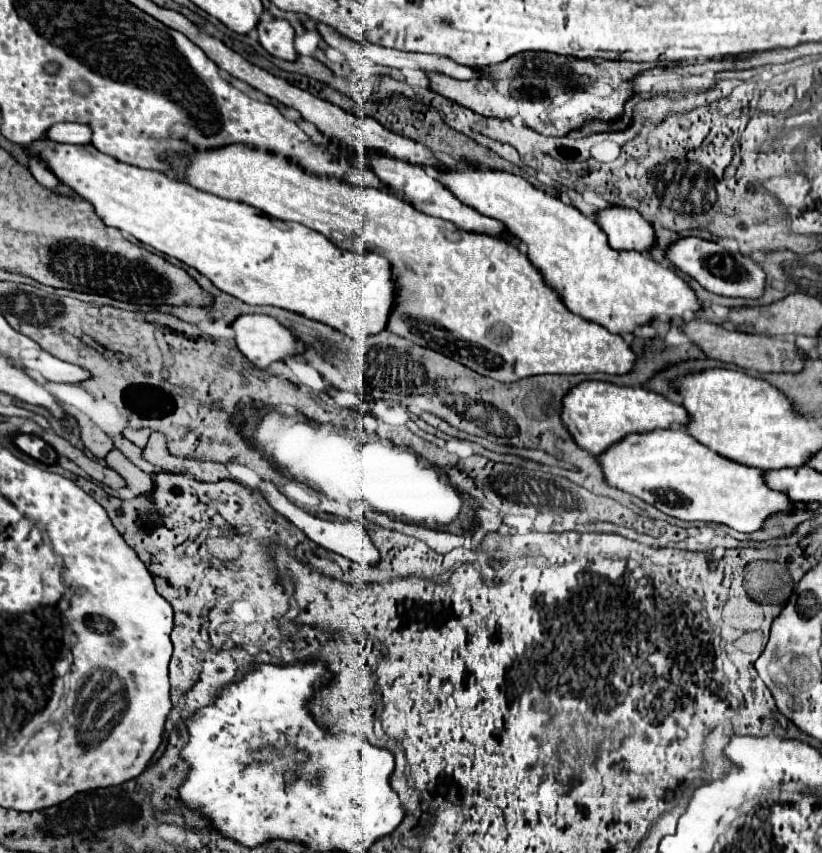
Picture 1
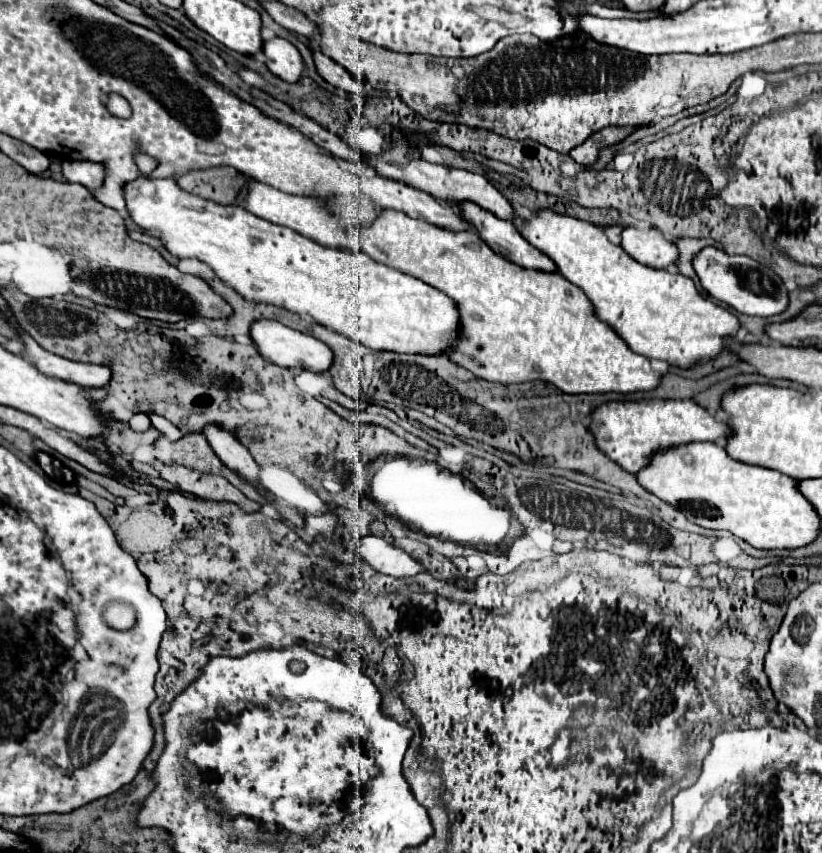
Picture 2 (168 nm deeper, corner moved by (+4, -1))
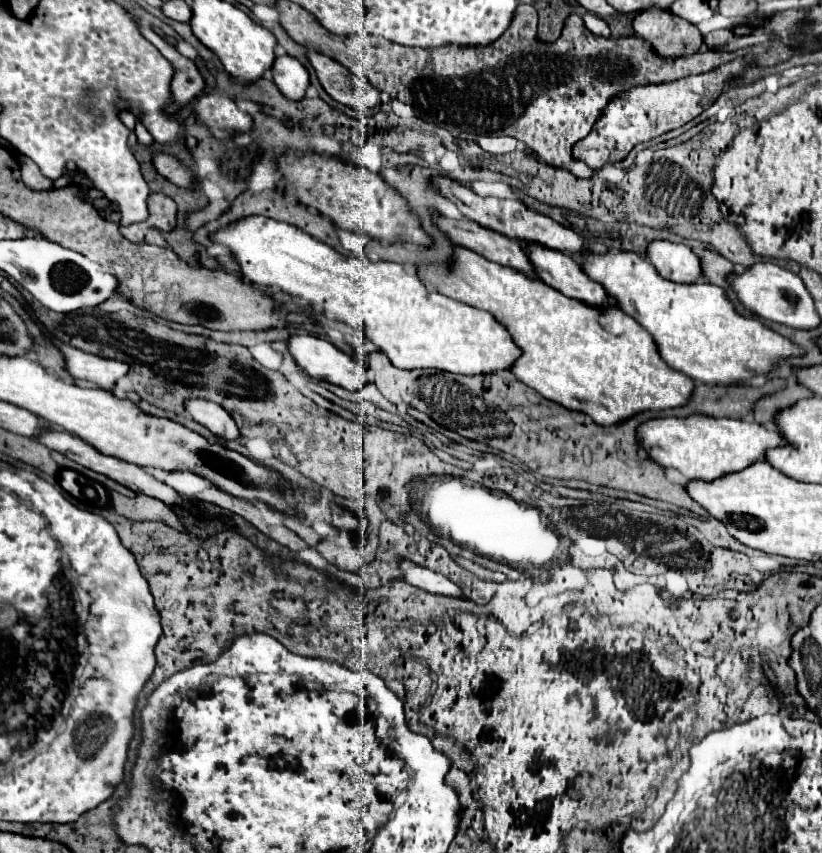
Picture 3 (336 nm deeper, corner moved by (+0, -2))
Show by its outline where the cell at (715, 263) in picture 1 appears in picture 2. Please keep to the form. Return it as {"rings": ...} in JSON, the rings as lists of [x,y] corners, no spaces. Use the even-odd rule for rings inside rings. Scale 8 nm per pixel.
{"rings":[[[704,247],[694,255],[692,267],[700,279],[702,289],[714,299],[734,307],[738,313],[772,317],[784,311],[788,305],[788,291],[782,285],[782,279],[772,269],[748,255],[728,255],[724,253],[724,249]]]}

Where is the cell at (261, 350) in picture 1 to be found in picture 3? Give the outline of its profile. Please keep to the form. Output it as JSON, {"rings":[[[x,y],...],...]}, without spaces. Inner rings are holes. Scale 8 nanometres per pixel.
{"rings":[[[304,334],[304,336],[292,336],[288,340],[288,350],[290,350],[292,358],[296,360],[296,364],[302,370],[306,370],[312,378],[326,380],[326,382],[342,386],[342,388],[346,388],[350,392],[358,392],[358,390],[362,390],[368,384],[368,372],[366,372],[366,368],[356,358],[352,358],[350,354],[338,350],[328,340],[322,340],[322,338],[316,338],[316,336],[308,336],[308,334]]]}

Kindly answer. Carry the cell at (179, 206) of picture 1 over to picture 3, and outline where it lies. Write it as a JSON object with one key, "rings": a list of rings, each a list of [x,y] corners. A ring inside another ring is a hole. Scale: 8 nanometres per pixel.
{"rings":[[[250,216],[242,218],[236,224],[218,230],[212,236],[216,242],[228,246],[236,256],[242,278],[258,284],[258,286],[276,286],[286,294],[300,296],[312,304],[314,310],[336,314],[346,324],[362,326],[366,336],[392,360],[396,368],[402,370],[444,370],[452,374],[464,376],[478,376],[478,374],[492,374],[500,370],[510,370],[514,362],[522,356],[520,348],[510,338],[508,330],[490,314],[472,306],[466,306],[458,300],[442,296],[434,288],[426,286],[414,272],[408,272],[402,264],[396,262],[368,262],[364,256],[342,256],[334,248],[318,242],[310,234],[290,226],[286,222],[270,220],[266,216]]]}

